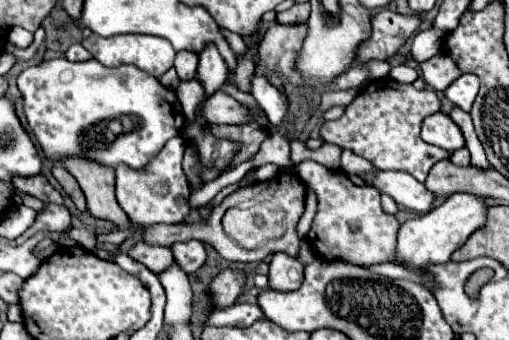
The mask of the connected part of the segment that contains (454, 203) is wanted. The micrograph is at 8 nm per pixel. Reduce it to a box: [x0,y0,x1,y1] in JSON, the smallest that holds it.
[398,193,488,265]

